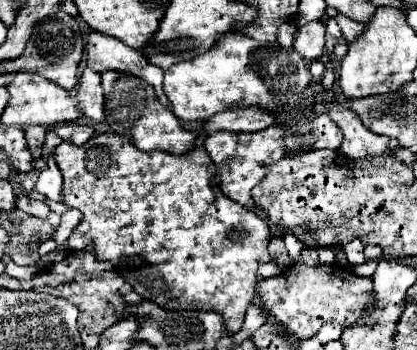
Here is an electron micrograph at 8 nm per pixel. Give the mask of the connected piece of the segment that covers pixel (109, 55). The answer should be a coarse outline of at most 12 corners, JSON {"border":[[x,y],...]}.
{"border":[[97,31],[87,33],[87,67],[147,79],[159,101],[163,71],[137,49]]}

